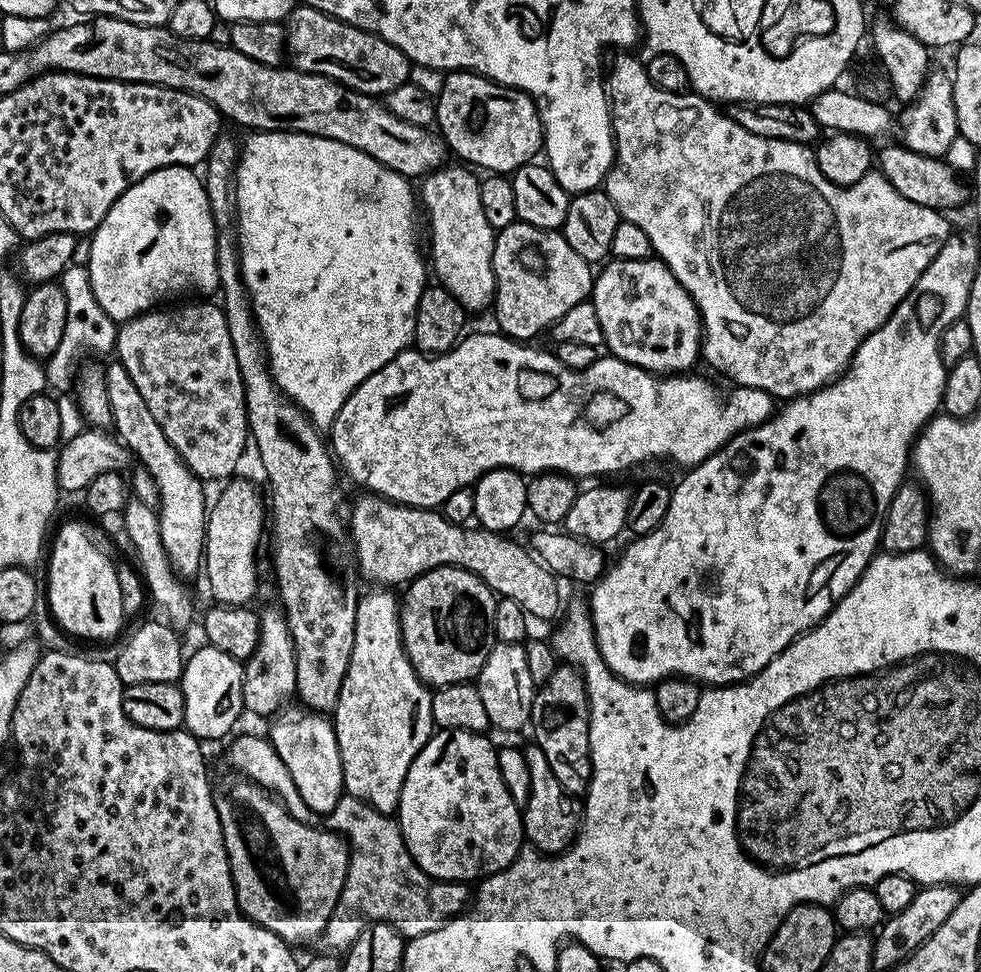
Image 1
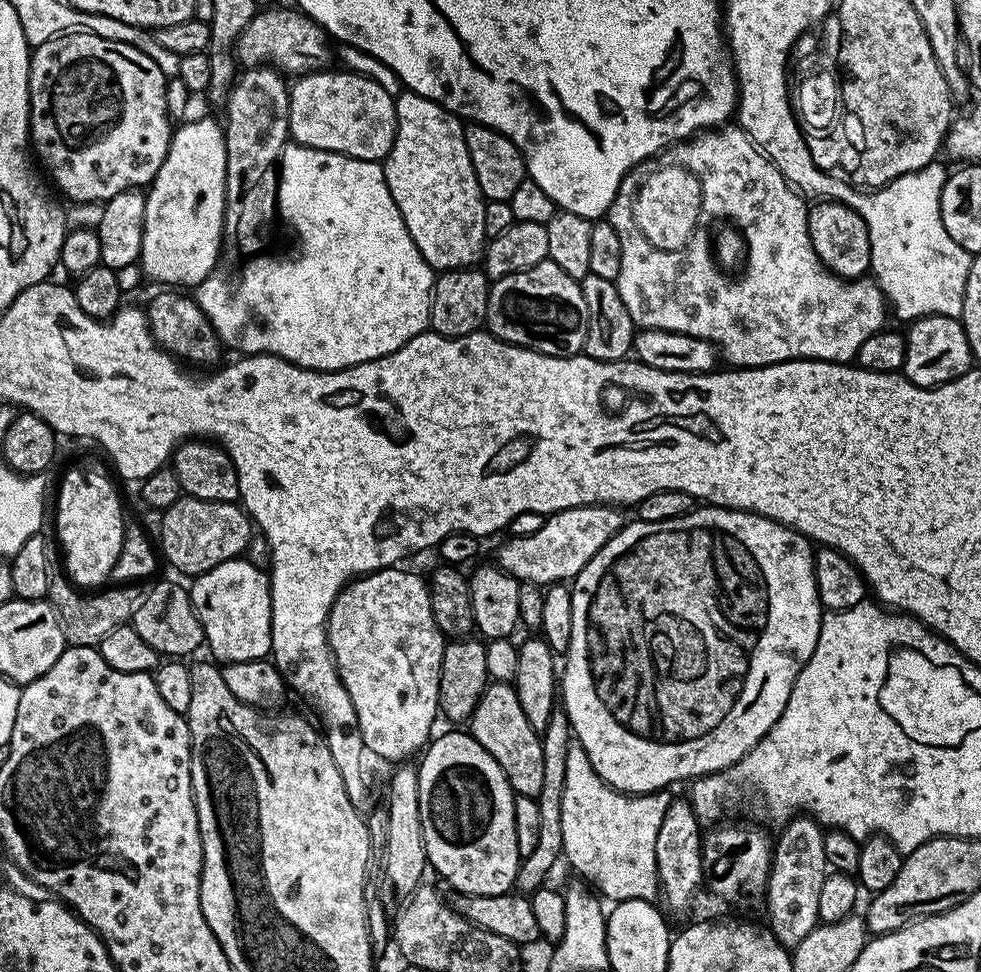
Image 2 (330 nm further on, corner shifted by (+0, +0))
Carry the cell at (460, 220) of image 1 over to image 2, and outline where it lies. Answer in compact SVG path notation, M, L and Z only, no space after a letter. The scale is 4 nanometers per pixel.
M401 91L400 95L395 97L395 102L396 137L390 154L382 163L388 189L402 214L402 222L406 222L410 238L433 270L451 270L475 265L485 254L486 201L474 174L474 162L470 162L470 150L464 137L465 125L461 117L448 112L430 98L422 98L417 92Z

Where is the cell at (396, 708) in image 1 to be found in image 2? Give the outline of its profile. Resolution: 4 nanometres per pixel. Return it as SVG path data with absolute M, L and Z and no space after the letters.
M404 566L367 573L338 594L328 615L328 645L340 681L346 686L346 694L350 694L350 702L354 702L364 746L371 755L373 752L384 760L404 762L429 743L432 723L436 716L438 720L440 712L440 671L445 643L434 622L432 594L425 577L423 580L418 573L407 572Z

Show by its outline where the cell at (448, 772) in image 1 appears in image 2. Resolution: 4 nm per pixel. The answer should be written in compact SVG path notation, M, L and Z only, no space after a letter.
M467 731L438 736L423 749L416 770L418 814L422 820L422 838L429 865L433 869L436 867L437 874L446 883L453 884L457 893L470 896L502 896L511 893L522 857L518 854L518 838L514 834L516 796L506 774Z

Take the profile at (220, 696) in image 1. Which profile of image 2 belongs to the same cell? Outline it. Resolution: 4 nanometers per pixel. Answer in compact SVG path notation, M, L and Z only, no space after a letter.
M248 558L224 560L214 570L195 577L190 584L192 605L196 617L204 627L206 648L209 648L217 661L224 664L237 664L247 660L265 659L272 651L272 585L267 571L264 572Z

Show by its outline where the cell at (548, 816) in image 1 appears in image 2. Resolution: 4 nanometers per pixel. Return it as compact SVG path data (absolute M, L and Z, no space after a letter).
M492 682L484 689L472 711L470 734L480 743L482 750L486 750L490 758L498 762L516 796L538 796L542 790L543 776L541 733L536 732L534 726L530 726L530 721L522 711L522 705L518 703L516 689L511 683Z

